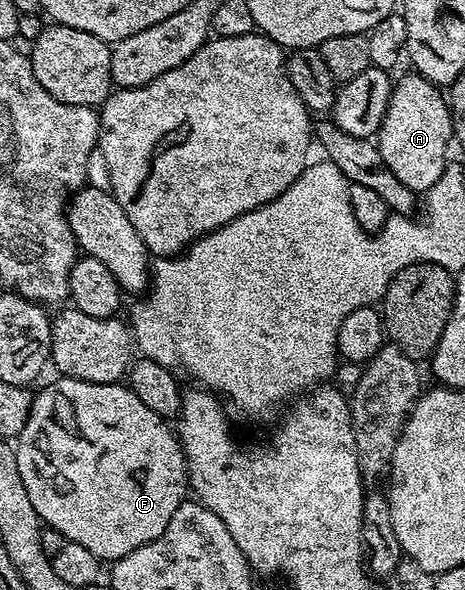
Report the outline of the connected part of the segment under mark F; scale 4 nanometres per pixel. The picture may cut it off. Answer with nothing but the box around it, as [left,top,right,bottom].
[16,376,188,562]

